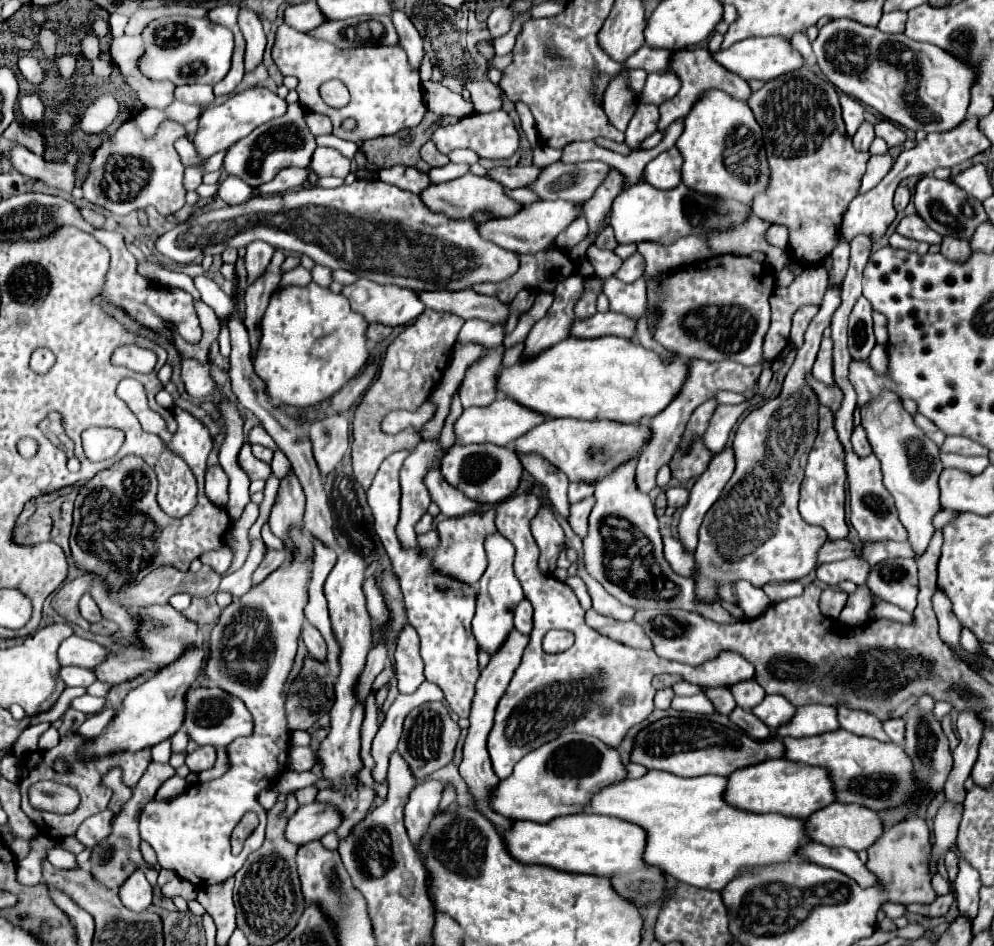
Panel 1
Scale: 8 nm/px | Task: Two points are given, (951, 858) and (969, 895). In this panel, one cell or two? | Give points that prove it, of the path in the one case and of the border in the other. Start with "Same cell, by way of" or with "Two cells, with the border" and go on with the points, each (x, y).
Two cells, with the border (955, 884), (955, 880), (957, 879), (959, 873), (960, 864), (958, 855)

